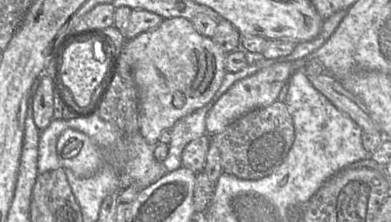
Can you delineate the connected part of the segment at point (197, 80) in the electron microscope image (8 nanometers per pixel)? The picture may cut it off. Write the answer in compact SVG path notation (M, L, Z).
M183 17L163 19L157 27L127 40L121 53L126 54L138 89L139 131L150 145L158 143L163 130L171 129L178 120L204 107L213 98L226 74L227 54L211 38L199 34L191 21Z

